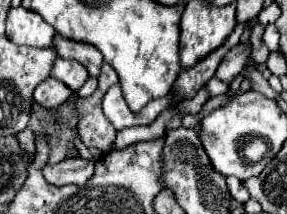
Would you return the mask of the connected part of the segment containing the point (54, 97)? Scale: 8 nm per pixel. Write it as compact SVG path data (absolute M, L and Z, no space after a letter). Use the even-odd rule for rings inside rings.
M49 77L45 79L37 89L35 89L35 101L45 107L45 109L57 109L59 105L63 105L69 97L73 95L73 91L59 79Z

